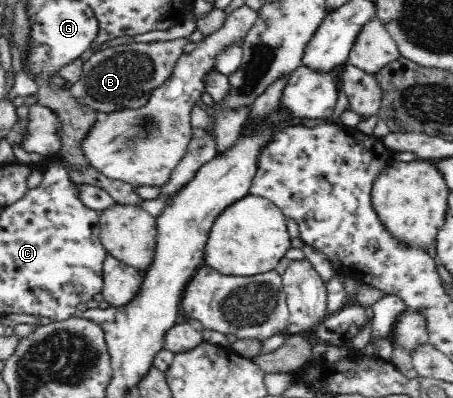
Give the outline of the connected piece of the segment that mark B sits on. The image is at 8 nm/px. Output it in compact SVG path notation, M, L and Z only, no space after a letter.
M177 38L167 41L134 42L102 49L89 56L88 61L83 63L80 79L75 84L67 85L67 92L78 103L101 115L124 109L138 109L147 103L154 89L158 89L170 79L178 59L185 54L184 45L188 43L191 42L186 38Z

